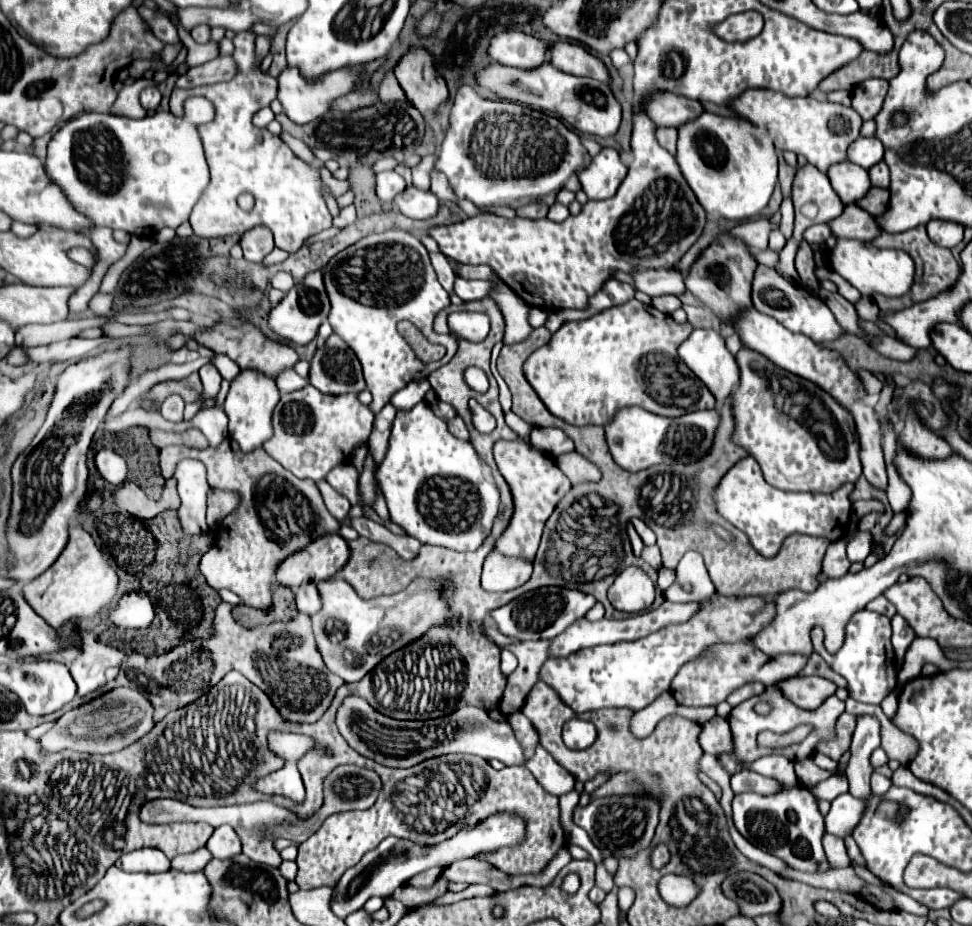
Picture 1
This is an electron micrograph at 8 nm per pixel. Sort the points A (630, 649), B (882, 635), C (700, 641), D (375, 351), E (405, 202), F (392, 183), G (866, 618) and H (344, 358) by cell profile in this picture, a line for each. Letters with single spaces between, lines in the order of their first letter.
A C
B G
D
E
F
H

